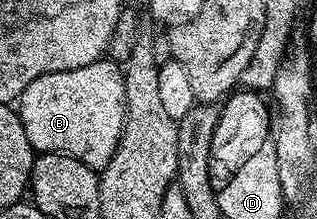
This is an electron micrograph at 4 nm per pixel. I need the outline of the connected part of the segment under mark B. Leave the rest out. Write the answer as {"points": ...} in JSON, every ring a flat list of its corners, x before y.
{"points":[[100,59,73,71,41,75,17,99,25,139,29,139,36,154,64,153,96,171,103,170,117,151,126,110,123,71,110,59]]}

